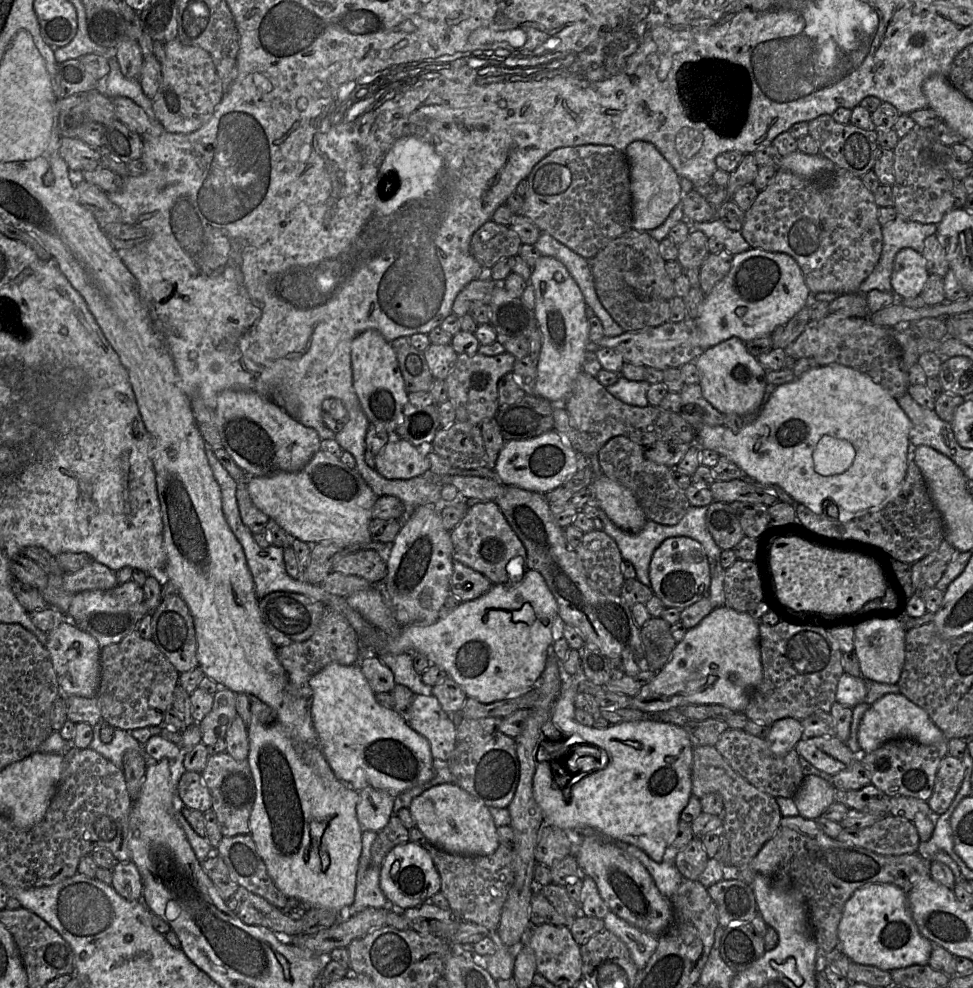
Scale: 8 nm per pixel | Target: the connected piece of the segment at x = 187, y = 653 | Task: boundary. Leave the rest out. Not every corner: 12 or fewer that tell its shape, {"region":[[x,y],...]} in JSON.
{"region":[[178,593],[151,615],[151,640],[181,674],[197,668],[194,620]]}

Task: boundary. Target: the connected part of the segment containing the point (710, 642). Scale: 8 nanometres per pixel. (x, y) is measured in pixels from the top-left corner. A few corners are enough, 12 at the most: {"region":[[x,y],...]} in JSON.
{"region":[[721,606],[631,698],[744,712],[761,683],[759,620]]}

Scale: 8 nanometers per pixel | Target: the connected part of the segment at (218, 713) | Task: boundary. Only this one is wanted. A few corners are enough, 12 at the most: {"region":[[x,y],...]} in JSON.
{"region":[[222,686],[199,723],[206,746],[224,739],[236,710],[237,693]]}

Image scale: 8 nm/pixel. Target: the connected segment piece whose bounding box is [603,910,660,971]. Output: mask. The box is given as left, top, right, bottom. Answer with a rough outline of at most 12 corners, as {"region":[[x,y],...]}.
{"region":[[611,910],[604,928],[626,945],[638,970],[660,936],[632,926]]}

